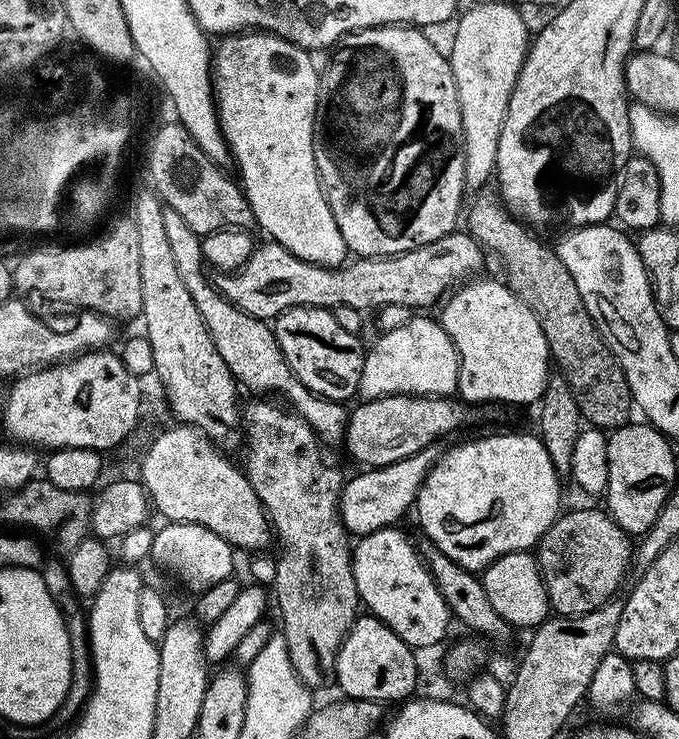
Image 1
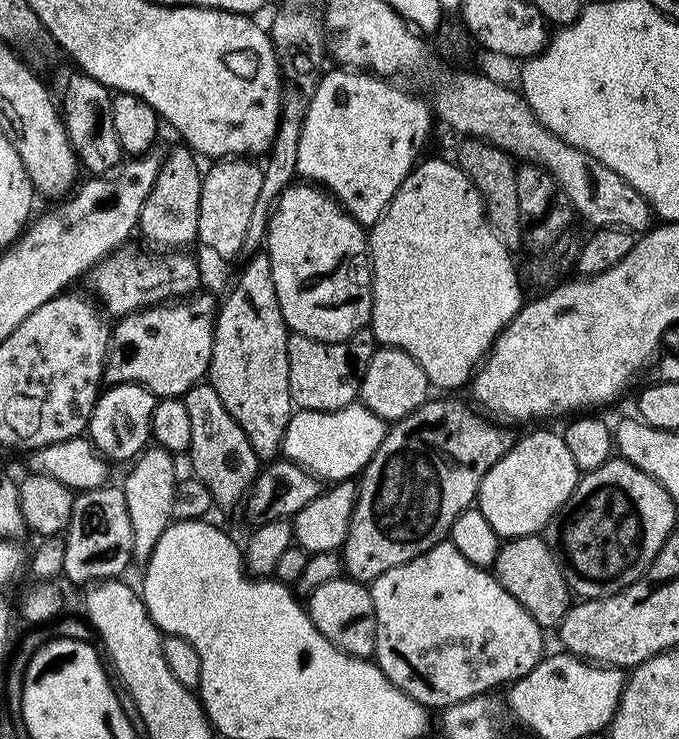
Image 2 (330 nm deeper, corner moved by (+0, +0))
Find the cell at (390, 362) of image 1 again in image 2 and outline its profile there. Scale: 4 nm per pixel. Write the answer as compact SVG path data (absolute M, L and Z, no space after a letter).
M361 402L347 404L333 412L296 410L286 426L282 452L287 459L302 466L321 481L352 480L359 477L370 458L374 458L388 430L386 421Z

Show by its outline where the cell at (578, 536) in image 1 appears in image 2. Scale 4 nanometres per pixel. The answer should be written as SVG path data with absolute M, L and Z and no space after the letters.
M540 534L505 539L494 565L496 580L504 587L506 594L518 598L520 605L530 614L530 618L534 618L534 622L538 622L542 630L556 630L574 603L574 592L564 572L565 565Z

